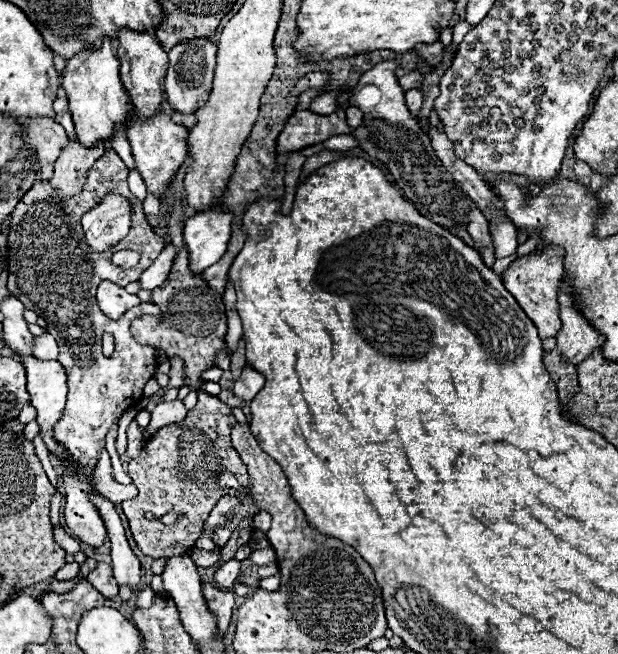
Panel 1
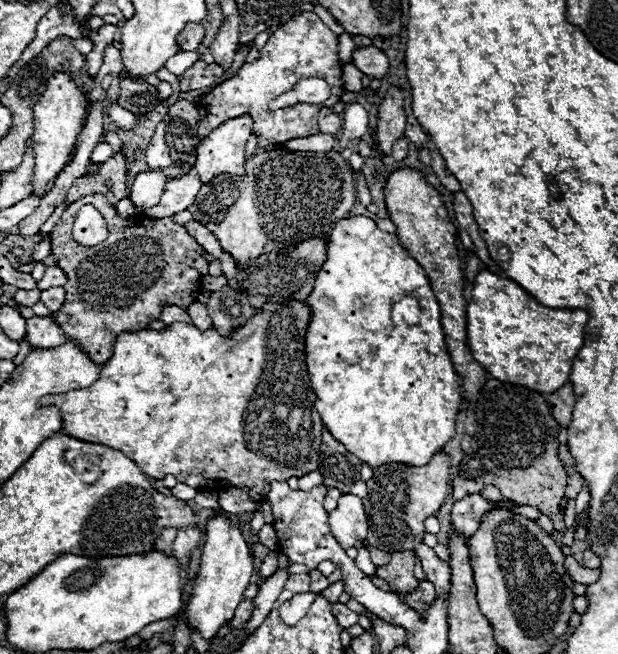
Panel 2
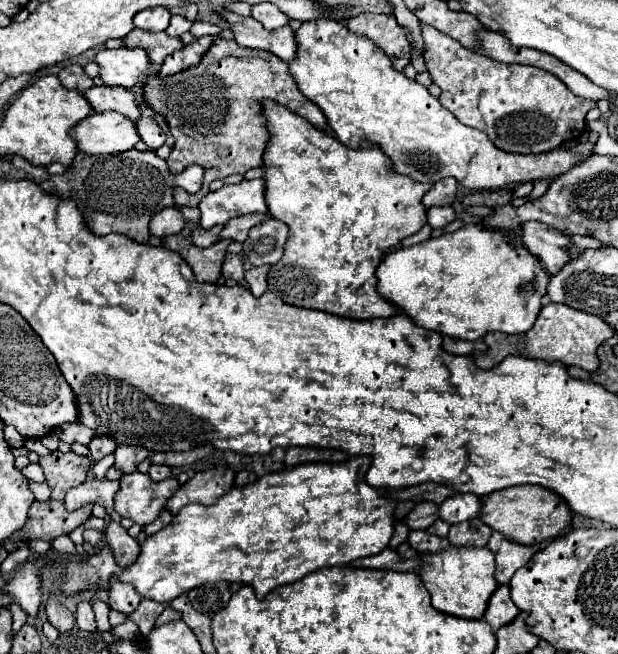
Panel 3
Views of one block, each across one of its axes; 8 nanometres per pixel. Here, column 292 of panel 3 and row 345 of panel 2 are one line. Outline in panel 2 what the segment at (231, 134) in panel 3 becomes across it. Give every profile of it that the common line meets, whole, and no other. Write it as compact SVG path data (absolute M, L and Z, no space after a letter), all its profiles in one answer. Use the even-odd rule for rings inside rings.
M88 194L72 202L52 228L50 244L58 266L68 276L68 284L64 284L68 292L64 308L52 314L52 318L96 364L104 364L112 356L112 344L120 332L142 330L160 318L166 304L186 308L200 292L202 274L194 268L198 242L186 228L174 224L170 218L146 218L146 214L122 218L104 194ZM84 204L96 206L108 226L108 238L92 248L78 244L72 236L76 210Z

